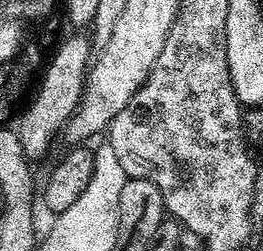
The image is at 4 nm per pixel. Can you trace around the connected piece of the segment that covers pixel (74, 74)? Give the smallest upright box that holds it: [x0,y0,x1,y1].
[16,34,92,161]

